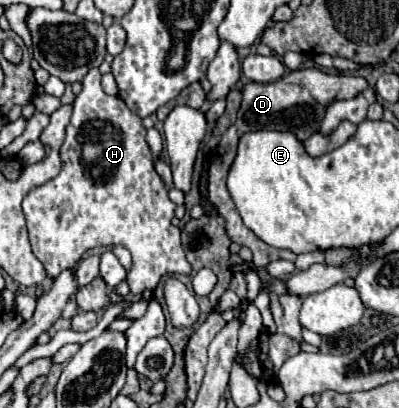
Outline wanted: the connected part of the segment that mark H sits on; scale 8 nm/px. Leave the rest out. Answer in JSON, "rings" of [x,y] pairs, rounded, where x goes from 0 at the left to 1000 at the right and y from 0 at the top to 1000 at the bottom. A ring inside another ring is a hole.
{"rings":[[[231,167],[206,201],[206,225],[185,245],[180,294],[165,309],[165,338],[150,363],[150,426],[135,441],[75,466],[55,495],[55,515],[65,525],[80,618],[110,647],[125,681],[140,681],[155,662],[190,652],[206,623],[231,608],[306,598],[331,623],[331,662],[316,691],[326,711],[346,721],[361,711],[386,711],[416,667],[476,672],[481,657],[461,632],[451,559],[431,551],[441,500],[431,500],[421,485],[421,466],[386,417],[386,387],[376,358],[366,353],[366,314],[356,309],[356,289],[331,279],[331,270],[321,270],[311,245],[296,235],[271,235],[251,211],[251,191],[251,172]]]}

